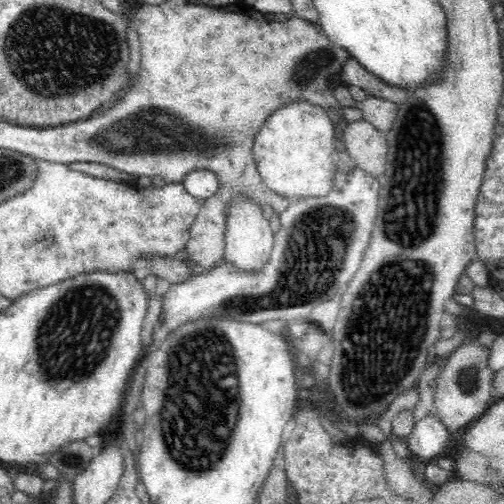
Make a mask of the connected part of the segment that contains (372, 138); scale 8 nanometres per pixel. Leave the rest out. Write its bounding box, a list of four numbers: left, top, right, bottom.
[342,119,388,179]

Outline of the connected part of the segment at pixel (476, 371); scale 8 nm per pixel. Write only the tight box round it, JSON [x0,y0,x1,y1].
[433,340,493,434]

